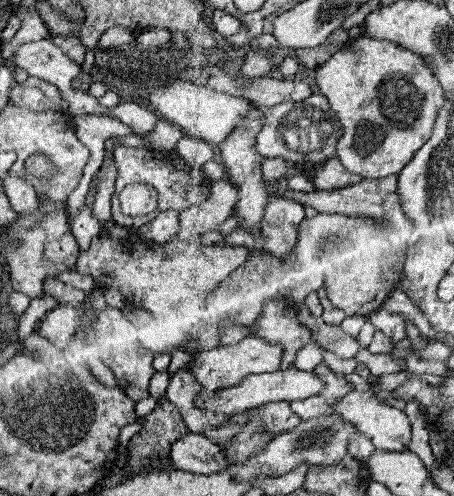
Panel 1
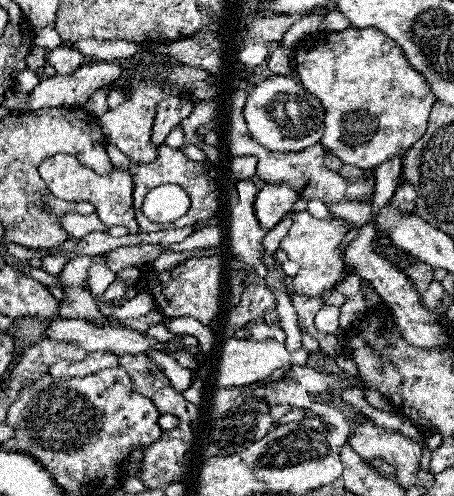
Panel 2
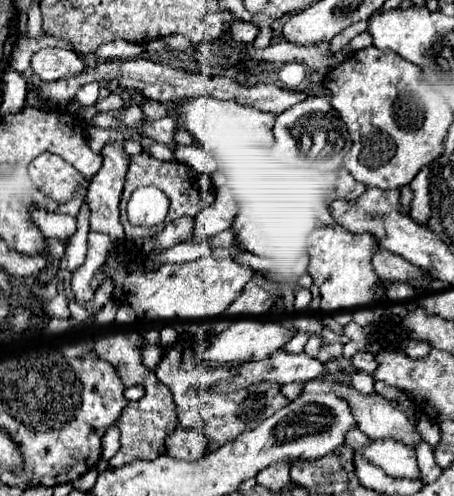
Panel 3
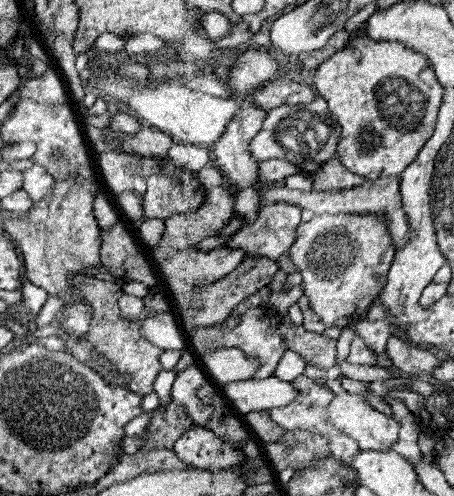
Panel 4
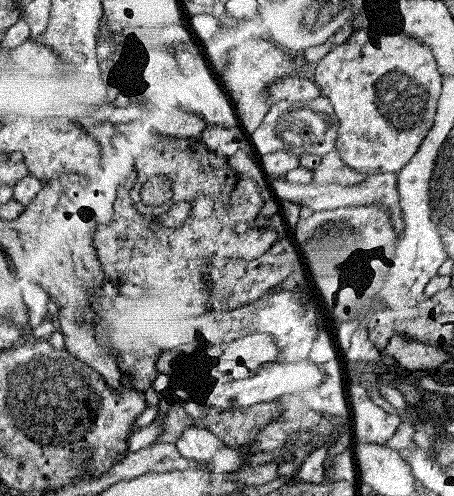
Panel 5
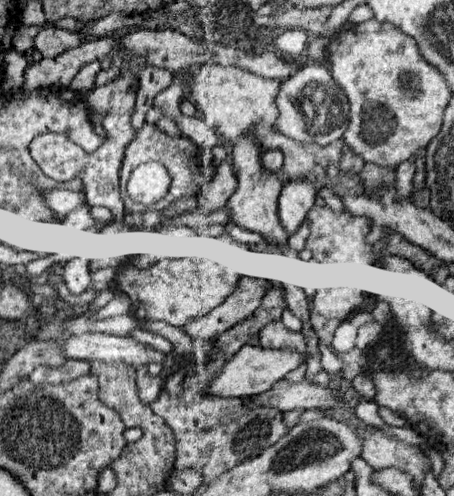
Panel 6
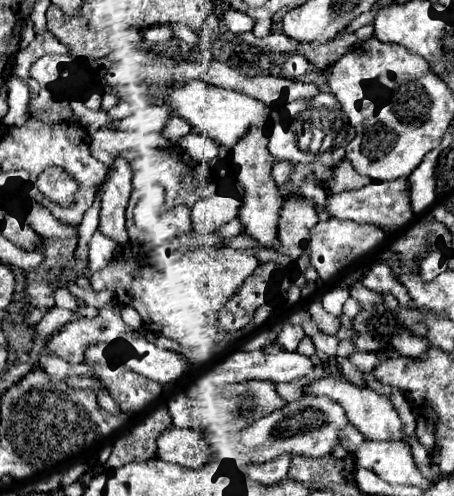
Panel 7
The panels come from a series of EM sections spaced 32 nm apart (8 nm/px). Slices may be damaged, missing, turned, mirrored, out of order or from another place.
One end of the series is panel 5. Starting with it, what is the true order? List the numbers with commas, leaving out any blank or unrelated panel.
5, 4, 1, 7, 3, 6, 2

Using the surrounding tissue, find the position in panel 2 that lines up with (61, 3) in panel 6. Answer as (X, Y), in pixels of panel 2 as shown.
(75, 23)

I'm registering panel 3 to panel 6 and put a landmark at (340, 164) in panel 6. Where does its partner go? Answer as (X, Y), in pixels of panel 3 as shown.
(339, 188)

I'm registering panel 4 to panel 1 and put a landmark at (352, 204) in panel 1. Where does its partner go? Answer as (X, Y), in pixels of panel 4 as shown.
(353, 205)

